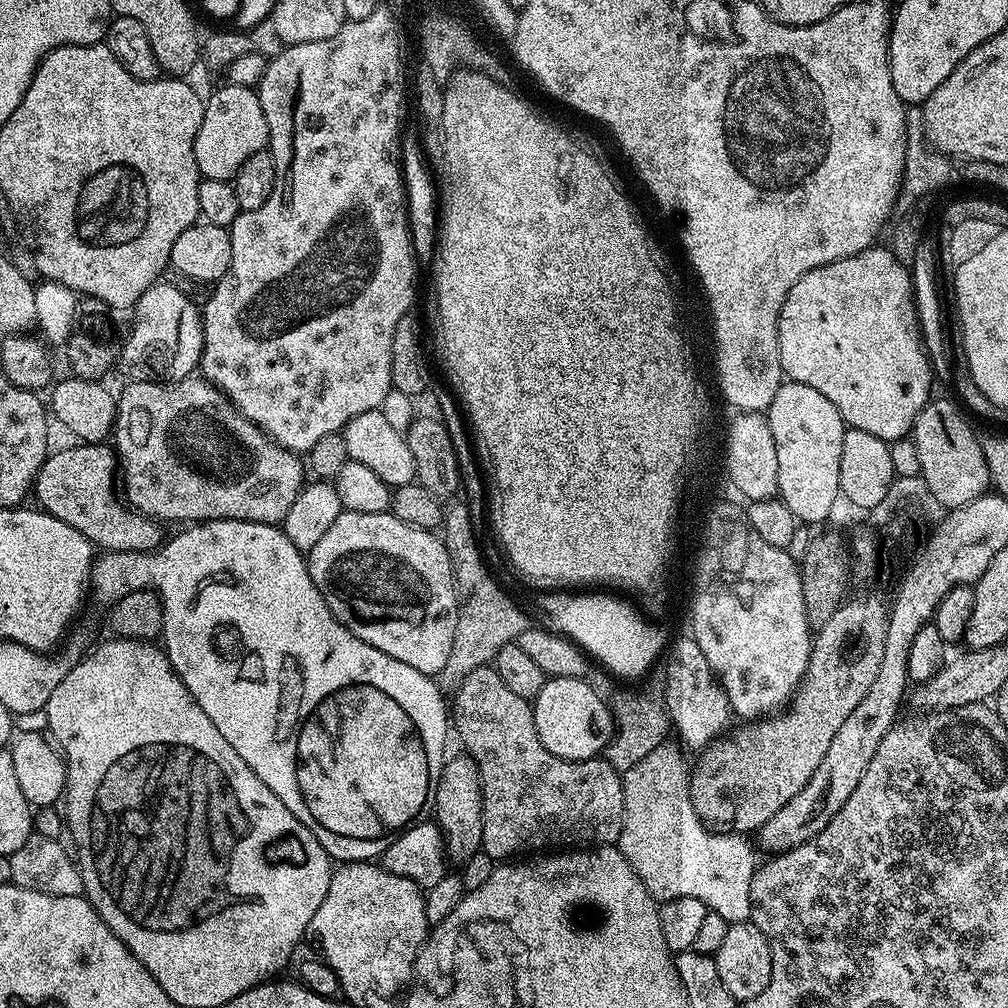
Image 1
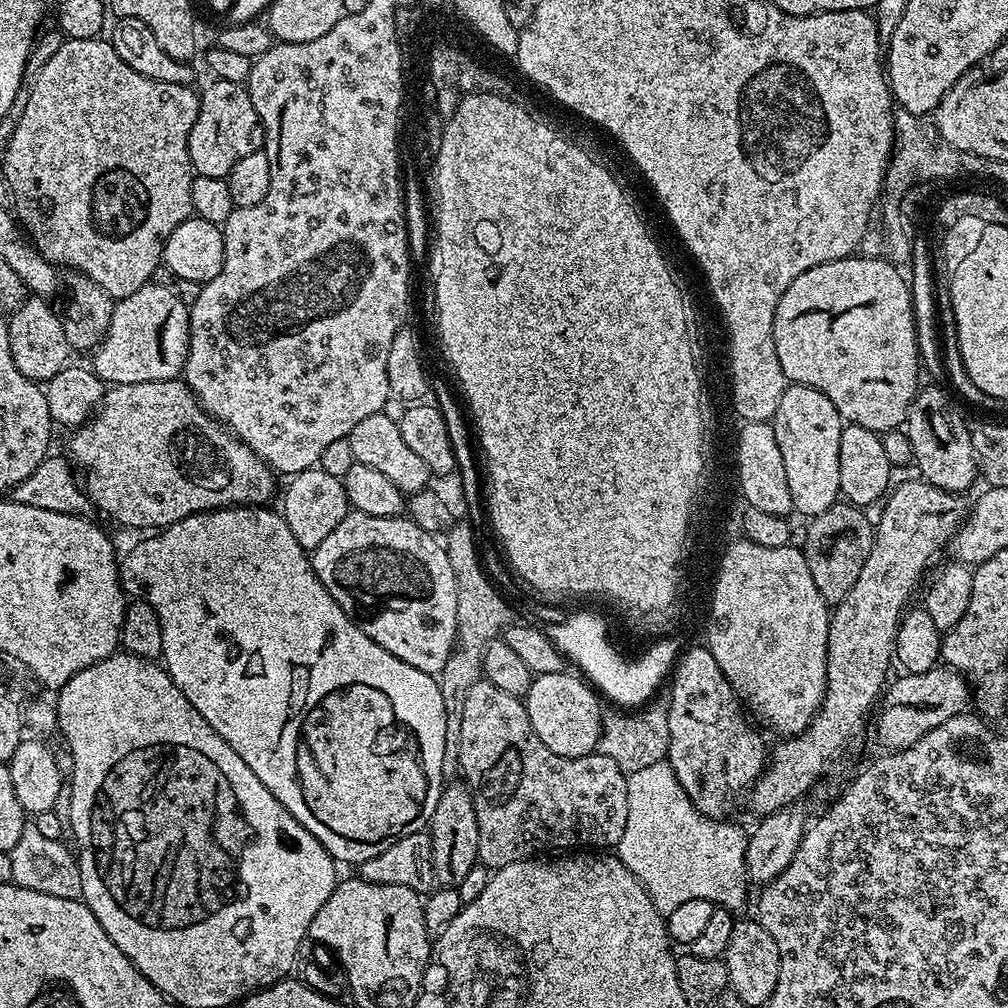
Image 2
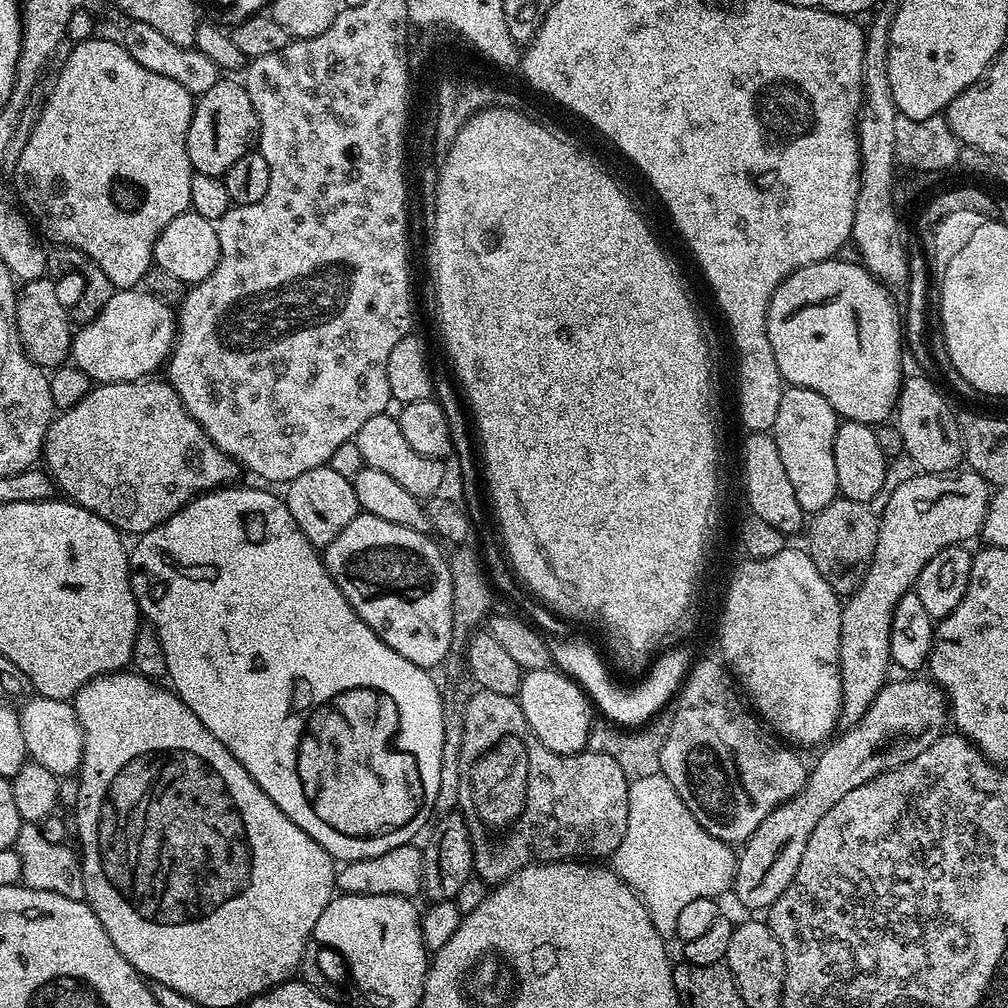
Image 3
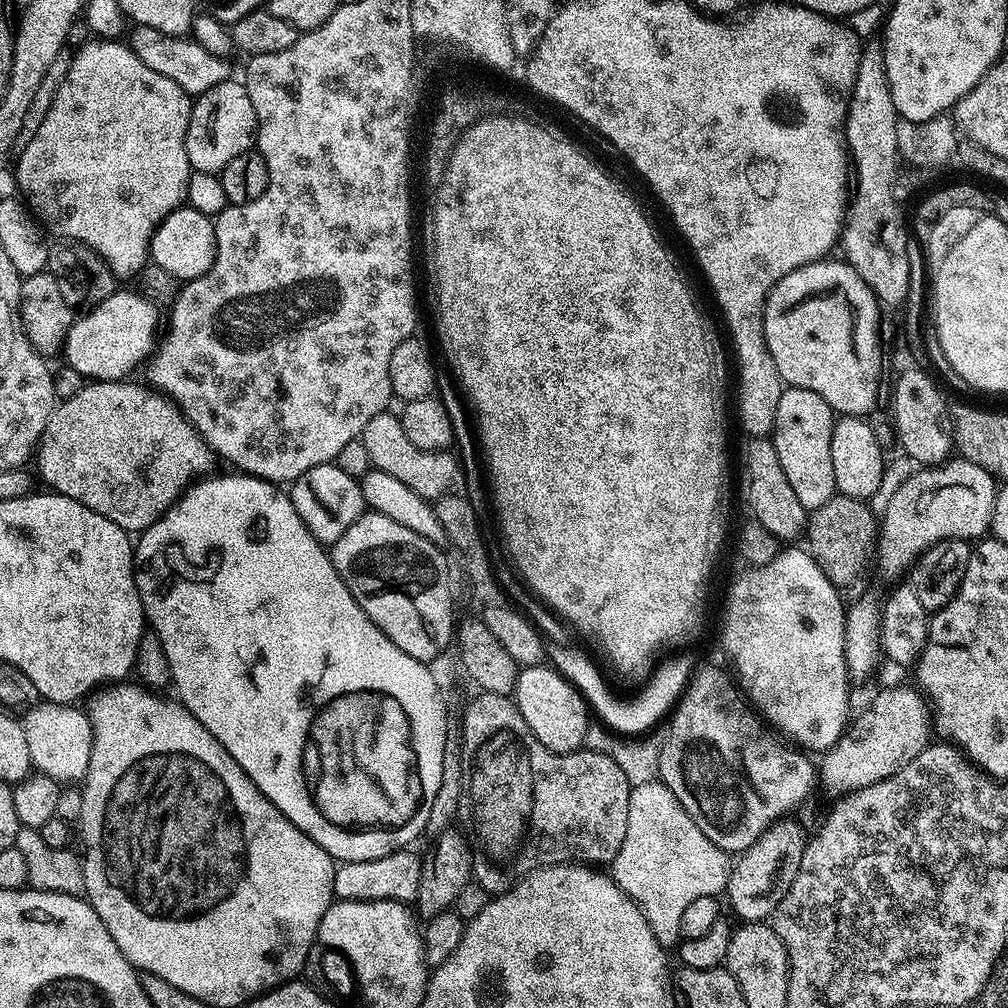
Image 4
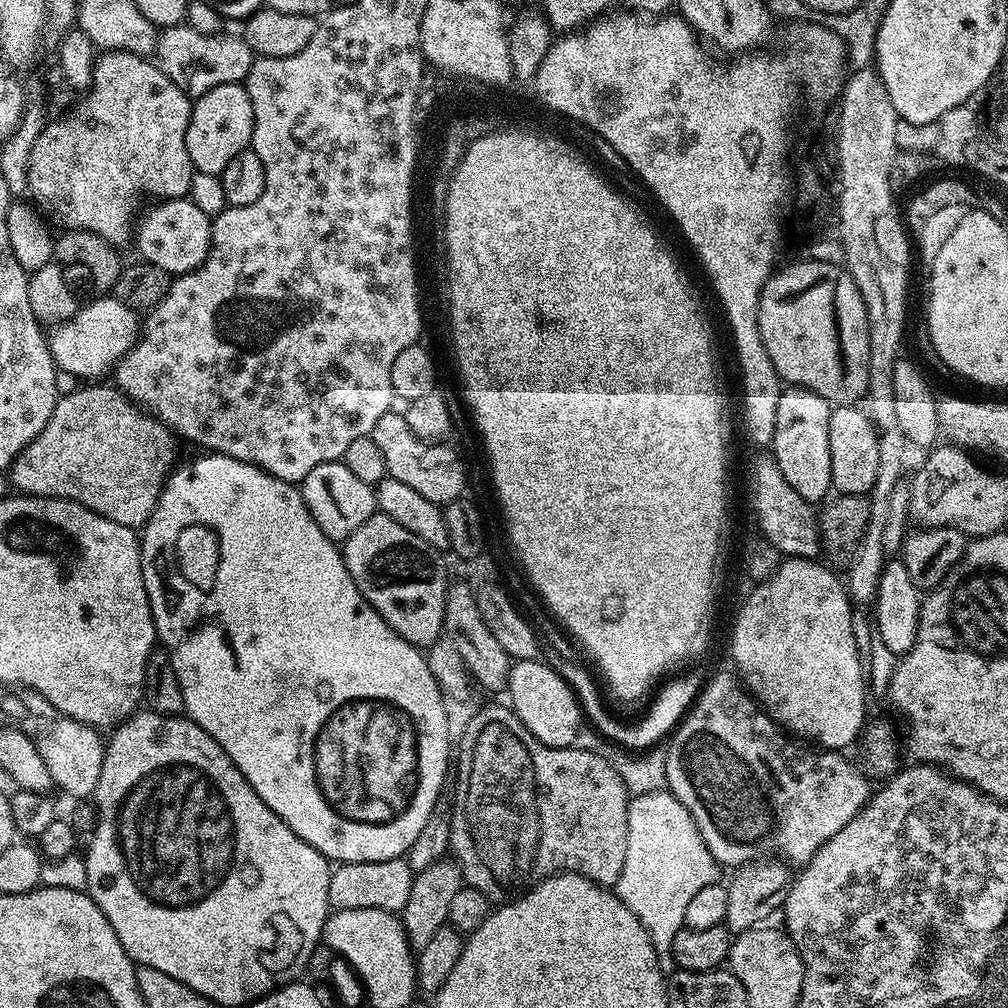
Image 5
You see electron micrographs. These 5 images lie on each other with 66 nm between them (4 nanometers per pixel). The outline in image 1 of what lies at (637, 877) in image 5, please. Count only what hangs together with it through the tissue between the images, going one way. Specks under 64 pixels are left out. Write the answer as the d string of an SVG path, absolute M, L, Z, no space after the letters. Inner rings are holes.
M660 744L636 766L623 773L624 821L618 841L620 852L628 859L638 878L642 878L653 900L663 902L674 898L698 898L698 902L705 904L709 912L722 914L729 924L747 924L752 919L750 882L758 867L757 849L754 844L752 849L748 841L751 839L747 835L731 830L713 830L700 819L688 793L690 768L684 765L685 753L673 744Z

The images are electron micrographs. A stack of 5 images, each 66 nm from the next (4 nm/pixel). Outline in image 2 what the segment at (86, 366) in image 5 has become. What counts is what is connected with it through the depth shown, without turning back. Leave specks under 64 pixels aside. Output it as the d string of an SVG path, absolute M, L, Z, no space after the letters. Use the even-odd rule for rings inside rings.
M153 282L142 285L134 294L116 300L116 309L110 318L108 333L104 341L95 349L90 361L97 376L109 385L133 384L134 382L158 382L159 380L177 379L184 371L184 363L188 357L188 343L190 342L190 322L188 321L189 305L165 287Z

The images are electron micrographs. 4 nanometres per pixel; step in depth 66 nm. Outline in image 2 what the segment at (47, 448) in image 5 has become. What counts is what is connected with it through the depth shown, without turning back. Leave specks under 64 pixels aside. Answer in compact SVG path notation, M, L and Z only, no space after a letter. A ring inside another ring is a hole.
M180 378L159 380L158 382L118 384L109 387L105 391L104 399L100 401L90 419L81 424L69 436L72 437L68 440L69 453L67 452L67 455L70 457L71 463L82 473L82 484L87 491L89 501L91 501L95 508L97 506L100 511L105 512L110 519L117 520L118 523L125 524L128 528L152 528L148 530L159 530L161 528L169 528L171 524L187 516L193 516L199 512L212 512L216 508L264 506L269 503L268 499L276 492L278 476L277 473L272 471L272 467L262 458L258 458L258 454L254 454L254 450L250 450L250 446L246 446L237 436L232 435L220 421L215 420L197 402L195 394L188 389L188 385Z

